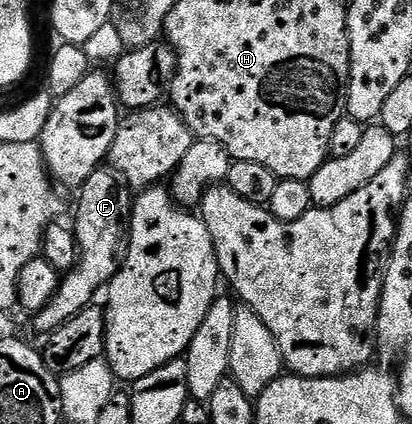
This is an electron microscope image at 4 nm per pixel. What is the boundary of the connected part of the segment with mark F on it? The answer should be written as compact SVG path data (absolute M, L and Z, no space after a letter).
M100 168L85 180L83 186L78 187L79 203L75 206L75 222L73 229L75 231L75 243L79 246L77 261L70 270L62 275L59 283L59 290L49 300L49 304L43 310L34 315L35 326L40 330L43 336L52 334L52 332L66 324L70 318L75 318L85 309L96 301L95 293L102 291L115 277L115 273L122 268L123 261L127 255L127 239L131 233L131 208L133 205L133 194L130 189L121 181L118 174L110 168Z

